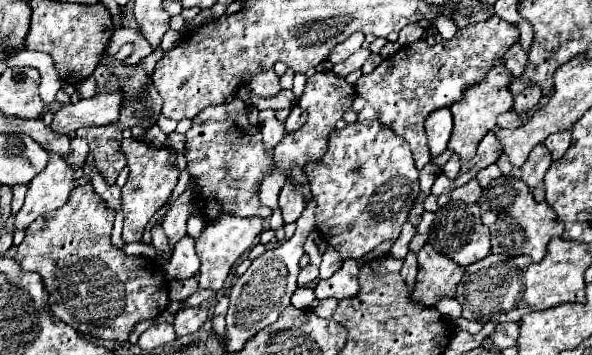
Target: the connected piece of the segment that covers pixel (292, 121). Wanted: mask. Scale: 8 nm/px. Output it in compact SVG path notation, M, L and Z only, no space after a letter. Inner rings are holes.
M293 106L291 116L289 116L287 122L285 122L285 130L287 130L287 132L295 132L295 130L299 130L299 128L305 124L305 118L307 118L305 110L301 110L299 106Z

